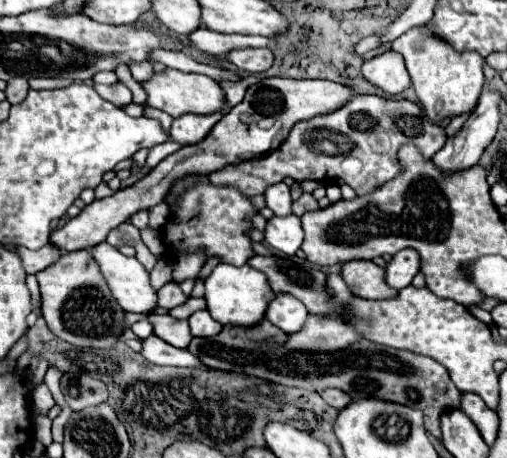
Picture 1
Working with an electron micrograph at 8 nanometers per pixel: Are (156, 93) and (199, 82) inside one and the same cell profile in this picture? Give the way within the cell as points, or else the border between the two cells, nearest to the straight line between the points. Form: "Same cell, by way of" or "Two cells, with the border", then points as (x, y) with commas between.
Same cell, by way of (177, 91)

